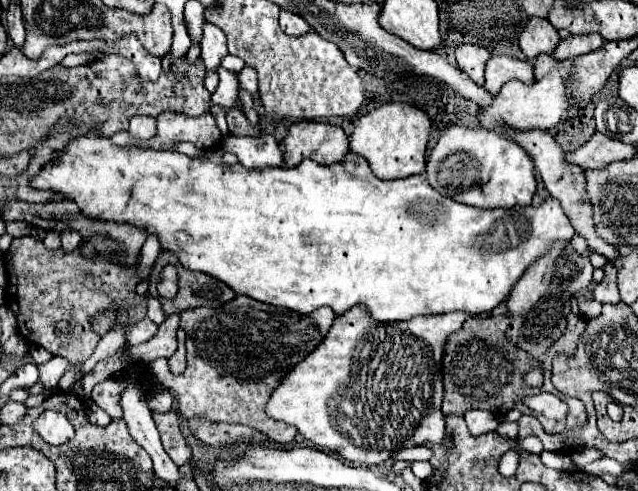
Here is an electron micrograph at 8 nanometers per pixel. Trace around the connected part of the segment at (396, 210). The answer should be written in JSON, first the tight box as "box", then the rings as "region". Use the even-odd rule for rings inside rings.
{"box":[32,135,574,321],"region":[[[86,135],[70,143],[66,153],[60,155],[58,163],[50,163],[46,169],[42,169],[34,179],[32,187],[36,189],[52,189],[56,193],[64,193],[68,199],[76,201],[84,215],[96,217],[96,219],[110,219],[118,223],[132,223],[136,227],[144,227],[150,235],[156,233],[160,237],[160,245],[180,257],[180,263],[190,271],[202,271],[206,275],[212,275],[220,281],[224,281],[228,287],[232,287],[236,293],[246,293],[254,297],[256,301],[270,303],[276,307],[286,307],[298,313],[310,313],[322,305],[332,307],[336,315],[348,311],[354,305],[368,305],[370,315],[380,321],[408,321],[416,315],[438,315],[444,311],[466,311],[470,315],[478,315],[489,312],[498,307],[512,291],[516,281],[524,275],[524,271],[542,255],[546,255],[556,241],[568,241],[574,235],[574,227],[570,225],[568,217],[564,215],[560,203],[554,197],[548,197],[540,207],[512,207],[512,209],[480,209],[472,205],[462,205],[452,201],[450,197],[440,195],[436,189],[428,185],[426,175],[412,175],[398,181],[380,181],[372,175],[368,163],[362,157],[356,157],[348,153],[344,161],[336,165],[320,165],[312,159],[302,161],[294,169],[274,167],[274,169],[262,169],[262,171],[248,171],[240,163],[236,165],[224,165],[222,163],[222,151],[206,151],[204,159],[190,159],[178,151],[156,151],[156,149],[138,149],[138,147],[116,147],[108,139]],[[434,203],[440,203],[440,207],[434,211]]]}

